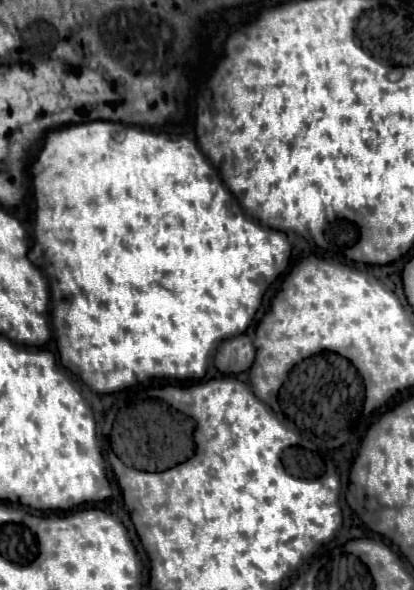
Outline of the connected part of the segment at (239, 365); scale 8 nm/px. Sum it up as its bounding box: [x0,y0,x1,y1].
[215,335,255,375]

